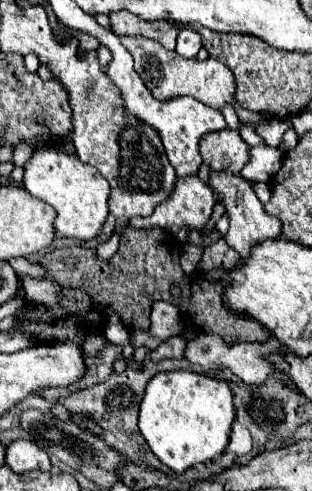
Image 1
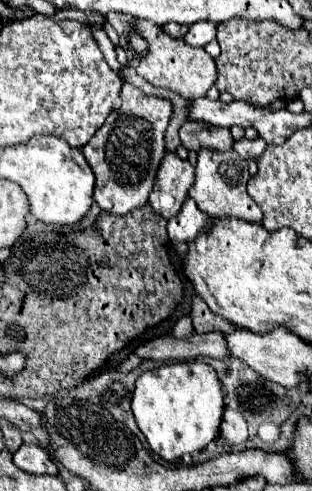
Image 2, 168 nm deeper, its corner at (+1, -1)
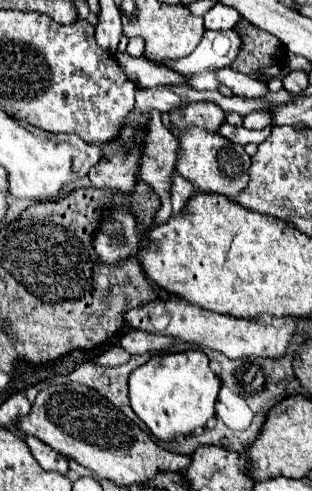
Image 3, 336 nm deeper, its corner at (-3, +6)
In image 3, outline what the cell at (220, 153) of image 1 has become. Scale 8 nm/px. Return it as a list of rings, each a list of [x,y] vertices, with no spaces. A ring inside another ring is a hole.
[[[192,102],[180,108],[174,108],[170,112],[170,122],[176,124],[178,128],[190,128],[190,126],[198,126],[204,130],[214,130],[218,132],[218,128],[222,126],[226,114],[220,106],[216,106],[214,102]]]

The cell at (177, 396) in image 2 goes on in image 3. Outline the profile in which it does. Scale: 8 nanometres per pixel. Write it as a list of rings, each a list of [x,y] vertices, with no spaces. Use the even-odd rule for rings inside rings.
[[[186,350],[166,356],[154,354],[128,378],[128,398],[134,414],[158,440],[164,442],[172,440],[176,434],[190,434],[196,428],[204,428],[214,416],[218,390],[220,380],[210,370],[208,356],[202,350]]]

